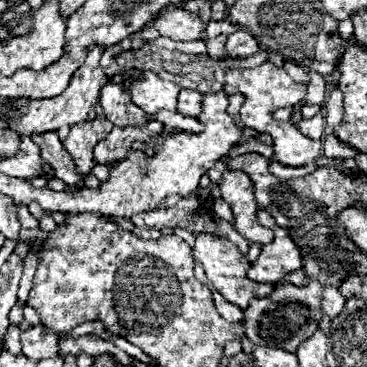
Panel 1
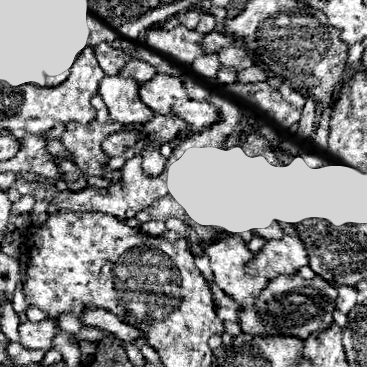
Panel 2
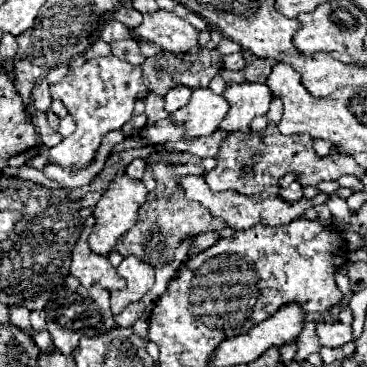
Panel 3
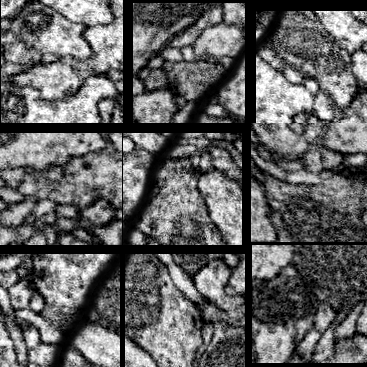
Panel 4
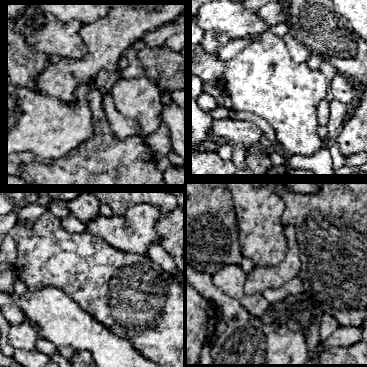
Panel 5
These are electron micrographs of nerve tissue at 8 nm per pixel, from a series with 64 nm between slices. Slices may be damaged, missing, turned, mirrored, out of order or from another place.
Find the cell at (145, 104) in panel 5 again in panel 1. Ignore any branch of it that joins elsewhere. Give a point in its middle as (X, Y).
(119, 110)

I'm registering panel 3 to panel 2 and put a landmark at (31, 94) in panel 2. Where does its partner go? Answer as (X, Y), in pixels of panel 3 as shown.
(341, 100)

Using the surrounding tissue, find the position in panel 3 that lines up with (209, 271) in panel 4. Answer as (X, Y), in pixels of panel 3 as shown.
(141, 273)

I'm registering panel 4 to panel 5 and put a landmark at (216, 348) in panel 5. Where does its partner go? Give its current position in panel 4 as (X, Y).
(201, 356)

